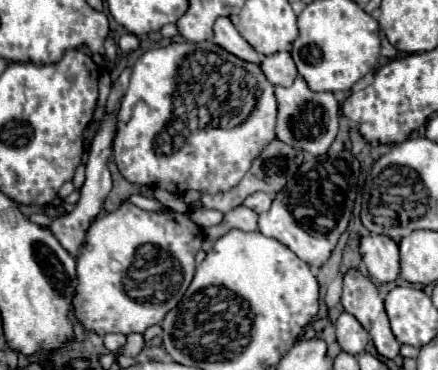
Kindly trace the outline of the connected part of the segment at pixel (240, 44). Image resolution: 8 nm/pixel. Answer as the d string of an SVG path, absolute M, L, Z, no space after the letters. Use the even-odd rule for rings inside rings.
M218 18L216 20L216 24L214 24L214 44L222 46L224 50L238 56L240 60L260 64L260 58L258 58L256 50L238 34L238 30L230 22L230 18Z

